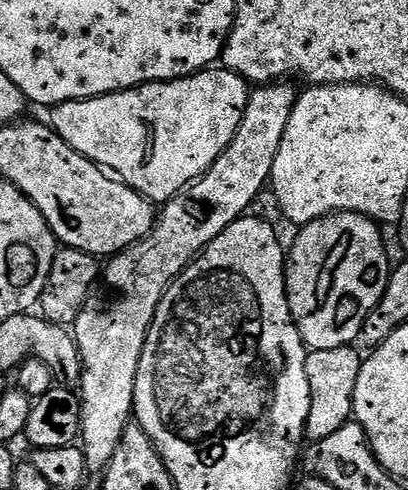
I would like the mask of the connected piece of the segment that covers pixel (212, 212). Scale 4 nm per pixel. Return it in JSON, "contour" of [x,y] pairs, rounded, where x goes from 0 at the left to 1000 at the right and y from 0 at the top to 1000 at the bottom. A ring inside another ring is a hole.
{"contour":[[[708,167],[647,169],[615,184],[598,239],[588,239],[588,255],[578,263],[578,280],[529,320],[529,329],[490,363],[475,367],[463,382],[424,398],[385,433],[377,463],[338,496],[289,514],[255,545],[255,578],[270,584],[279,604],[252,618],[211,616],[196,631],[196,647],[186,647],[176,682],[191,718],[201,731],[201,778],[196,812],[201,818],[201,878],[196,910],[211,929],[211,949],[223,963],[257,963],[275,941],[284,916],[294,908],[294,892],[328,845],[328,788],[333,761],[343,753],[343,729],[353,720],[358,690],[368,678],[373,655],[382,647],[382,631],[417,588],[417,580],[485,527],[488,518],[522,488],[539,484],[559,459],[596,445],[610,433],[627,394],[654,388],[667,337],[676,329],[676,312],[686,312],[686,288],[696,288],[696,263],[706,263],[706,247],[716,239],[716,222],[735,192],[733,180],[708,178]]]}

